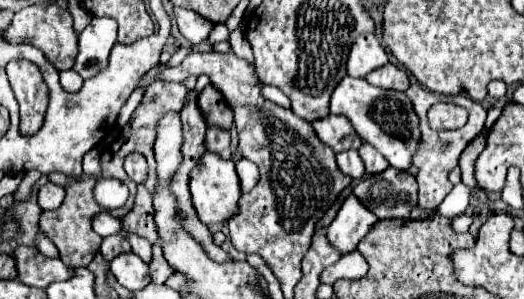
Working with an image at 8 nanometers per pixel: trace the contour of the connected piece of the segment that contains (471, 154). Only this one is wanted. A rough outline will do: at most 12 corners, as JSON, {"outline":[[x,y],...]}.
{"outline":[[478,135],[460,155],[462,183],[476,187],[474,163],[486,135]]}

